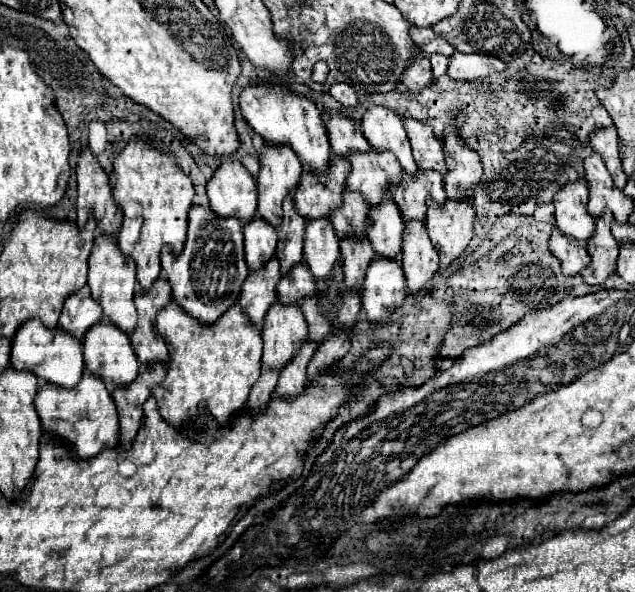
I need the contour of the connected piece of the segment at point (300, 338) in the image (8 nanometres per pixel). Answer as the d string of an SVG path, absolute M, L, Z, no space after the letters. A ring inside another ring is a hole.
M275 303L265 315L263 327L263 365L281 371L307 341L307 323L301 307Z

